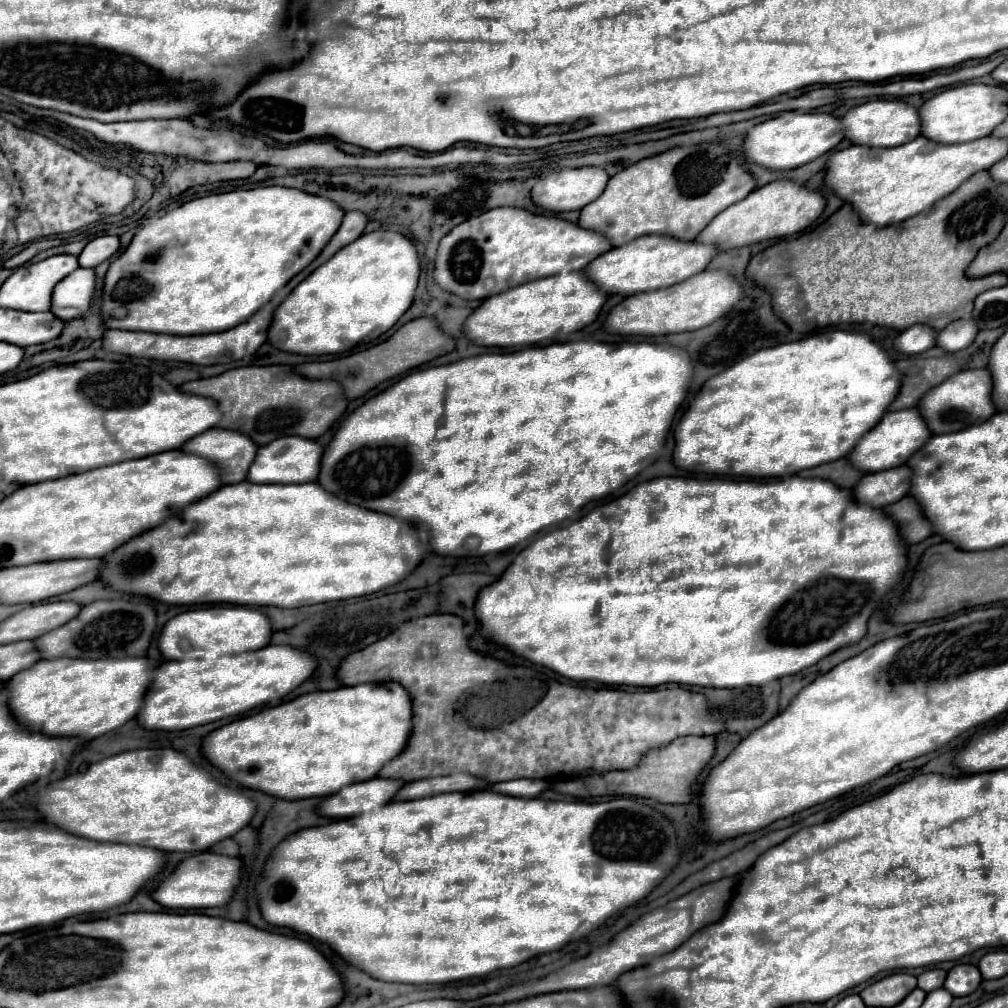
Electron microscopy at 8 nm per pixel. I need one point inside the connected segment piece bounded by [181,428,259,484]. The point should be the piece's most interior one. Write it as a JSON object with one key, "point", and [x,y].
{"point":[233,453]}

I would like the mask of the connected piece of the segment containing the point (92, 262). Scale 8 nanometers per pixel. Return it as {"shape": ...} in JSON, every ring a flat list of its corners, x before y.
{"shape":[[99,236,91,240,85,250,79,254,79,264,83,268,95,268,101,262,113,258,119,252,119,238,117,236]]}

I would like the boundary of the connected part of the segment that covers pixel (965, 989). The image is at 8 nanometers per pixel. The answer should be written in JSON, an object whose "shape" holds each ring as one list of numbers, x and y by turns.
{"shape":[[957,964,949,970,949,976,945,980,945,988,953,996,969,996,971,992,977,990,981,984,981,974,977,966,973,964]]}

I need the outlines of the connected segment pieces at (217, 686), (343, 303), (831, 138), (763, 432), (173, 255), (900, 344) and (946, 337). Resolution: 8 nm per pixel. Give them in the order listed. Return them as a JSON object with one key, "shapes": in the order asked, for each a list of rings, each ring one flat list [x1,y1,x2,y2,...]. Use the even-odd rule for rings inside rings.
{"shapes":[[[277,644,233,656,163,662,153,674,153,682,137,720,143,728,173,732,241,716,255,708,281,702,307,682,315,674,317,666,319,658,313,654]],[[375,230,363,234,349,246,341,248,331,260,307,276,275,310,275,320,269,328,269,342,285,352,323,356,343,354,361,342,371,342,385,334,413,304,415,290,421,276,421,262,415,244,401,232]],[[781,112,779,116,753,126,747,132,743,154,747,162,761,164,771,170,791,170,813,162,825,152,833,150,841,140,843,124,841,118,827,112]],[[825,330,825,332,813,334,809,338,797,340,797,342,787,342,787,344,779,344,775,348,757,350,755,354,747,356,745,360,737,362,735,366,709,378,703,384,703,388,697,392,697,396,693,398,693,402,689,404,687,412,683,414,683,418,677,426,677,432,675,432,677,446,675,446,673,460,679,468,689,470,689,472,715,474,715,476,747,476,747,478,769,478,769,476,783,478,783,476,793,476,805,468,835,462,835,460,847,456,859,444,863,434,879,422,879,418,885,414,887,406,895,400,895,394,899,392,899,382,901,382,901,374,893,366,889,354,869,334,857,332,857,330]],[[281,186,211,194,185,202,143,226,129,248,109,266,103,288,103,320,109,328,163,334,209,334,229,330,251,318,251,314,265,306,295,274,309,266,339,230,343,216,343,208,329,198],[117,306,127,308,125,318,111,316,111,310]],[[915,324,895,340,895,348,905,354,921,354,935,346,935,334,937,332,933,328,925,324]],[[973,318,955,320,945,330,941,330,937,334,937,346,941,346,947,352,963,350,963,348,967,348,975,340,977,332,979,332,979,328,975,326]]]}

